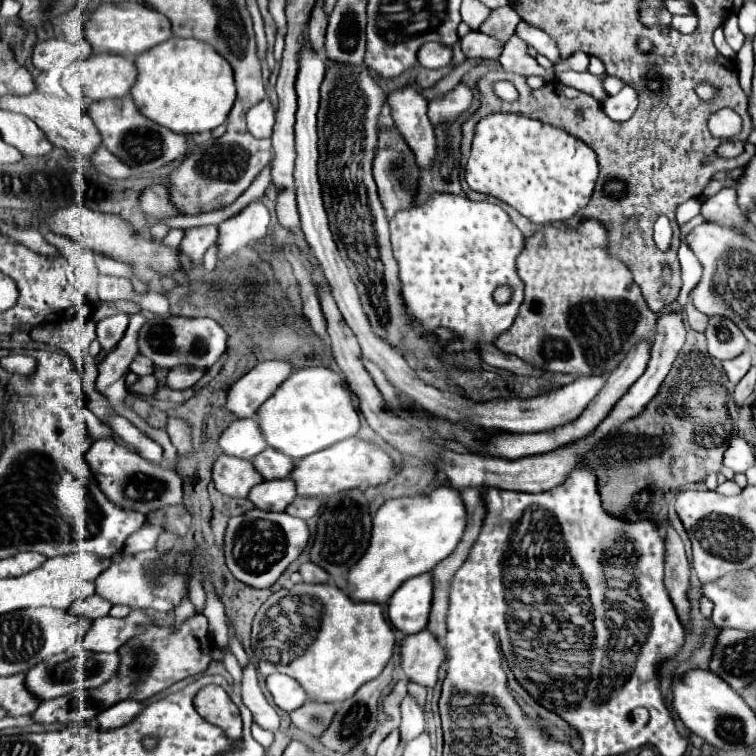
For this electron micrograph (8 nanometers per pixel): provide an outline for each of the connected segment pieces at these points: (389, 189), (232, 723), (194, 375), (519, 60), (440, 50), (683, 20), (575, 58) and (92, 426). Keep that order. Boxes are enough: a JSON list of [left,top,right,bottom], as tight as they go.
[[373,129,419,219],[195,685,242,742],[165,367,207,389],[499,33,553,81],[417,43,453,69],[673,15,697,33],[557,51,590,72],[83,403,111,441]]

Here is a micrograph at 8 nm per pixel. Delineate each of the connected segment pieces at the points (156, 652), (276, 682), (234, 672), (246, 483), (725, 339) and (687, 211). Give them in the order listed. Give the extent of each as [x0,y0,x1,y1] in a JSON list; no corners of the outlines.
[[33,615,213,723],[267,675,307,711],[220,649,242,686],[213,455,263,497],[705,317,749,361],[677,199,701,225]]

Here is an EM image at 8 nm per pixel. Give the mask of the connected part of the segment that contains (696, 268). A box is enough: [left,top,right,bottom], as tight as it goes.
[678,241,701,305]

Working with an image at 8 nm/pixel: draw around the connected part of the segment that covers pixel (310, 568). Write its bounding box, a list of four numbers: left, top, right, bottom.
[299,563,329,583]

